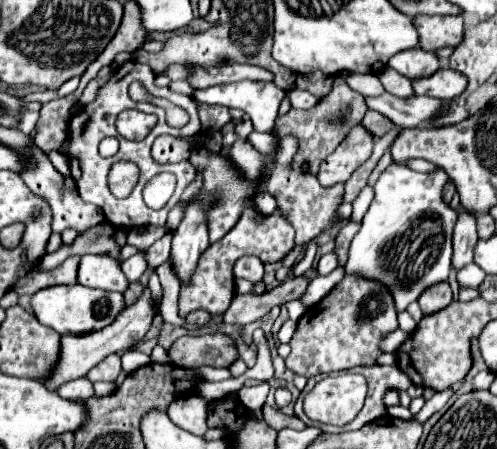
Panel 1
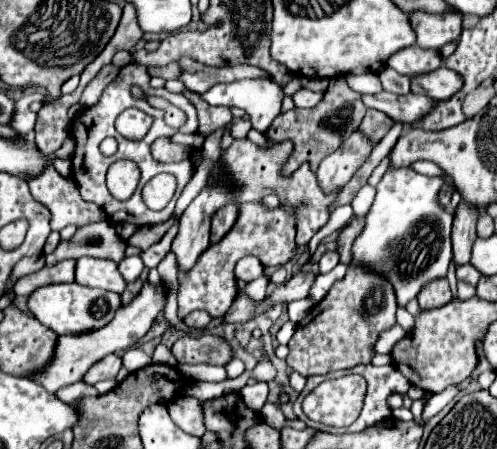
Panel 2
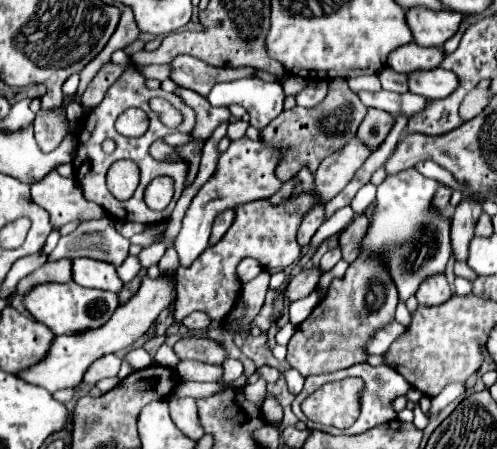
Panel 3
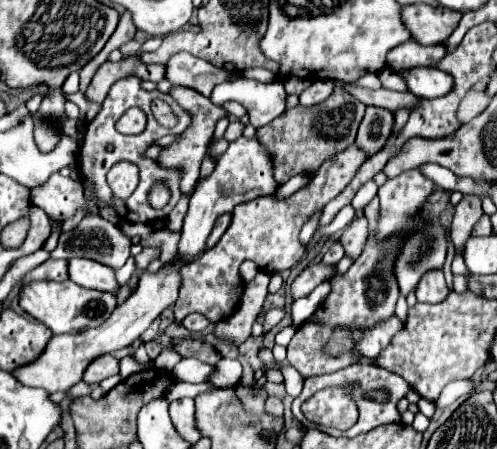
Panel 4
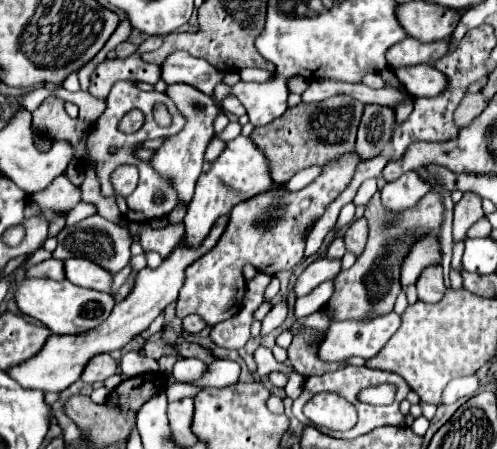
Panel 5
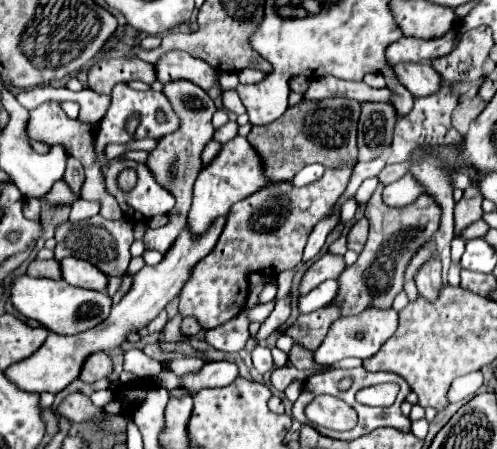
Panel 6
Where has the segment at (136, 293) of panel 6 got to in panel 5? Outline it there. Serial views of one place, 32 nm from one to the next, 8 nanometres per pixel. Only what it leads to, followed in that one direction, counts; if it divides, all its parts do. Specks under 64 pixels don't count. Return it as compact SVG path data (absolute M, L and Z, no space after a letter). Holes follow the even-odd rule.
M218 218L216 224L212 226L210 234L204 238L204 242L200 244L200 248L190 250L190 248L174 248L174 252L162 260L162 264L158 268L142 268L136 276L136 284L132 288L132 292L114 306L112 314L108 316L108 320L104 320L104 324L82 332L82 334L74 334L74 336L56 336L50 334L48 342L44 344L44 348L32 356L30 360L26 360L24 364L16 364L16 368L8 370L8 376L14 378L22 388L30 388L30 390L42 390L42 392L62 392L66 390L70 384L74 384L82 370L84 364L102 352L112 352L112 350L120 350L124 348L134 336L142 334L150 322L170 304L178 298L178 292L184 284L184 270L194 264L200 256L204 256L206 252L210 252L212 246L216 246L218 238L222 236L224 228L228 224L228 218Z

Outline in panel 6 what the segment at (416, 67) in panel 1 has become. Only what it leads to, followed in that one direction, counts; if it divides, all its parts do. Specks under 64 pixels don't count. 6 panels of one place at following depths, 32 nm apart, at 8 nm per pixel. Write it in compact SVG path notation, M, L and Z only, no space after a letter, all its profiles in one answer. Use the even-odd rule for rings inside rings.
M450 30L440 38L430 38L430 40L422 40L422 38L408 38L402 36L400 40L392 42L386 48L386 60L392 64L398 62L430 62L434 58L446 56L448 52L452 52L452 48L456 46L458 40L458 32Z

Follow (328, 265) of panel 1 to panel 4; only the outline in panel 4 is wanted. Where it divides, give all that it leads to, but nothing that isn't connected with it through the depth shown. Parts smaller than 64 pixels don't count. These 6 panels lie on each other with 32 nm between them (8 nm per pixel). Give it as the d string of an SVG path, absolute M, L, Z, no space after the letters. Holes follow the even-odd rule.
M334 242L332 246L330 246L330 250L324 254L324 262L326 264L336 264L340 258L344 256L344 248L342 248L342 244L340 242Z

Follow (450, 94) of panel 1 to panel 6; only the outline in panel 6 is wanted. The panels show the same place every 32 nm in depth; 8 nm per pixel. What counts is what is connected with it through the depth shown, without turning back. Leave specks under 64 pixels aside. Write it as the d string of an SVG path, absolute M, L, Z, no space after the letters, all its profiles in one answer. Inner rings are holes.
M404 62L394 66L396 78L412 92L412 96L428 96L440 88L440 76L430 64Z

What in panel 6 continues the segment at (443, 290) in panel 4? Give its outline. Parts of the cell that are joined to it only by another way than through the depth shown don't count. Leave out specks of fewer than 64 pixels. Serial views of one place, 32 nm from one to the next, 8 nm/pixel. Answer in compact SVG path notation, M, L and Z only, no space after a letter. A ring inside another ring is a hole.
M434 254L430 260L426 260L420 270L416 272L414 280L416 280L416 286L418 286L418 292L422 296L428 296L428 300L434 300L436 298L436 292L442 284L442 278L440 278L440 258L438 254Z

